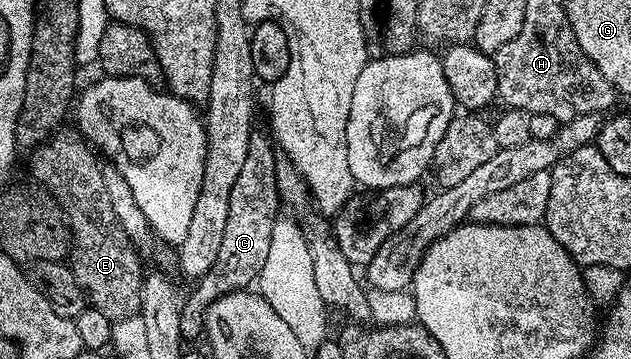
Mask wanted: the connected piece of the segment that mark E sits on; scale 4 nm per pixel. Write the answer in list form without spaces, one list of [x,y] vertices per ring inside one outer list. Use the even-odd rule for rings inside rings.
[[[64,126],[53,132],[45,144],[35,149],[31,155],[33,158],[30,160],[30,167],[45,184],[48,184],[47,193],[60,204],[60,210],[64,212],[64,219],[67,221],[72,238],[70,267],[76,275],[77,283],[86,293],[91,307],[102,310],[102,314],[106,314],[106,318],[112,321],[137,315],[140,311],[140,291],[146,268],[140,265],[140,256],[136,253],[139,252],[137,245],[128,239],[128,235],[124,233],[119,220],[116,219],[116,211],[112,209],[112,203],[106,194],[106,186],[102,182],[100,164],[95,156],[97,153],[75,127],[68,127]]]

